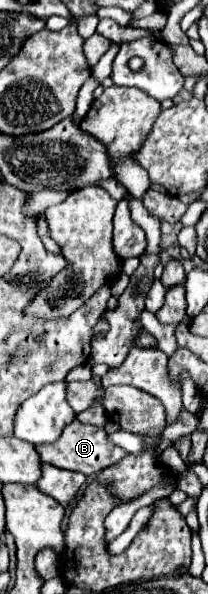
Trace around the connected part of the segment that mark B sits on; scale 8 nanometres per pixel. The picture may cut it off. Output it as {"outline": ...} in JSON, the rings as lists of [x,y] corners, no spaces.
{"outline":[[[77,419],[69,427],[65,427],[65,431],[63,431],[61,439],[57,439],[57,443],[41,445],[41,447],[37,447],[37,451],[39,451],[43,463],[59,467],[59,469],[79,471],[79,473],[83,473],[87,477],[97,475],[99,471],[103,471],[105,467],[117,463],[119,459],[123,459],[127,455],[121,447],[115,447],[115,445],[111,445],[107,441],[107,431],[105,429],[93,427],[93,425],[83,425]]]}

